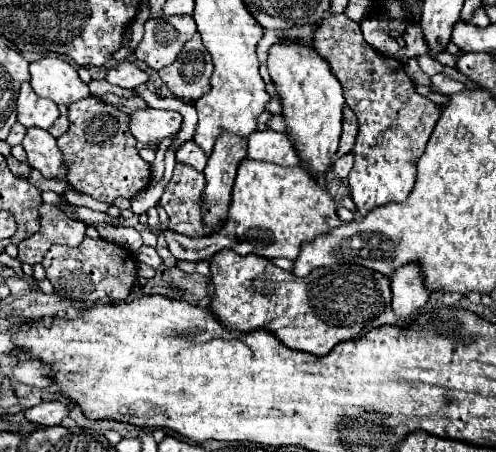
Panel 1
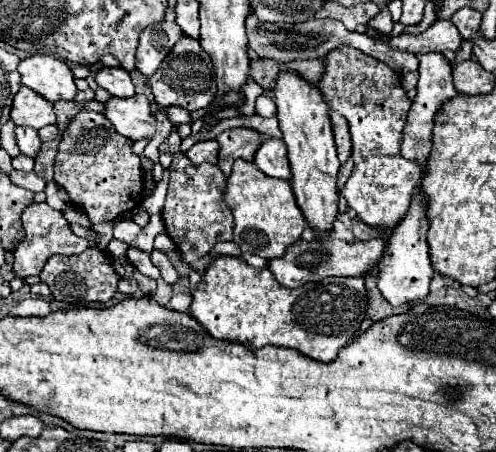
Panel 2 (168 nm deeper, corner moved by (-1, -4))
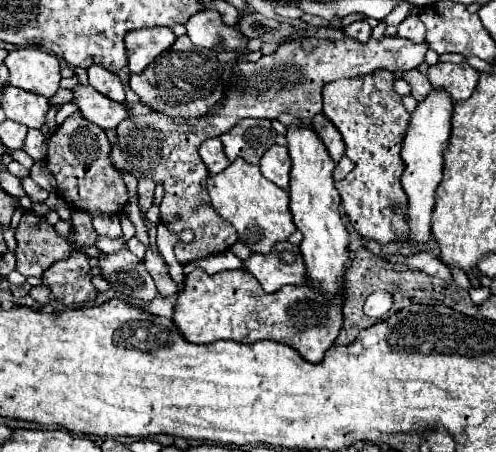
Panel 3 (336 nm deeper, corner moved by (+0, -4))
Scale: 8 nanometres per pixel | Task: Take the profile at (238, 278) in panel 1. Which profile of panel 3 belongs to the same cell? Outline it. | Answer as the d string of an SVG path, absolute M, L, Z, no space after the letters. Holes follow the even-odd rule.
M197 268L185 278L185 286L177 296L173 322L177 330L185 334L187 342L193 344L209 344L215 340L235 340L243 344L275 340L289 344L301 358L317 364L343 328L341 300L341 296L327 300L313 286L283 286L267 294L245 270L227 270L209 276Z

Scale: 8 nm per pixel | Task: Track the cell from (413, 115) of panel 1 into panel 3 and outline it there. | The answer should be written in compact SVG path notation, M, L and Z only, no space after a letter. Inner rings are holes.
M377 70L363 78L351 80L337 80L323 86L323 114L333 122L333 126L341 132L345 142L345 154L355 162L351 174L347 174L341 182L335 182L335 188L341 194L341 204L359 236L365 240L373 240L381 246L405 240L409 232L407 222L407 194L401 188L401 174L403 174L403 160L399 156L403 138L407 134L411 114L405 110L401 96L393 90L393 72Z

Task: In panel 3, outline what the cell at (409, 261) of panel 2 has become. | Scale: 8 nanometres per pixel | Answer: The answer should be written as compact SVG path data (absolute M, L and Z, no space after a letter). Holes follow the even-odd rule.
M445 90L431 92L423 102L417 104L417 110L411 116L411 124L403 142L401 160L403 160L403 176L401 186L409 196L409 244L425 244L431 238L431 212L435 206L435 188L443 176L443 150L451 136L451 114L453 102L449 102L449 94Z

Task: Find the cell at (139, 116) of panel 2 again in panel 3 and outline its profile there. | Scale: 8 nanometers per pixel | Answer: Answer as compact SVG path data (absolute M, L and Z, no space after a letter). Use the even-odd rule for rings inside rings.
M77 84L73 88L73 102L77 104L79 112L83 114L83 118L87 118L89 122L97 124L99 128L107 130L107 128L117 128L117 124L127 118L127 110L125 104L117 104L101 94L97 94L97 90L93 90L93 86L83 86Z

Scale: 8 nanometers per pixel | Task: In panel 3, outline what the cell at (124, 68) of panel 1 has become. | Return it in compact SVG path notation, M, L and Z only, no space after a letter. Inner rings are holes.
M89 66L87 68L87 76L89 76L89 84L99 90L103 96L111 98L113 102L125 102L125 90L123 90L123 82L119 80L117 74L105 70L103 66Z

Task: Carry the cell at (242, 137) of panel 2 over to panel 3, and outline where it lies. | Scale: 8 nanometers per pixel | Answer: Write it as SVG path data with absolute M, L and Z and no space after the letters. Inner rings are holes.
M245 118L219 138L221 138L221 142L225 146L225 154L231 162L235 158L243 158L251 164L259 164L261 156L275 144L275 136L277 134L271 126L271 120Z

